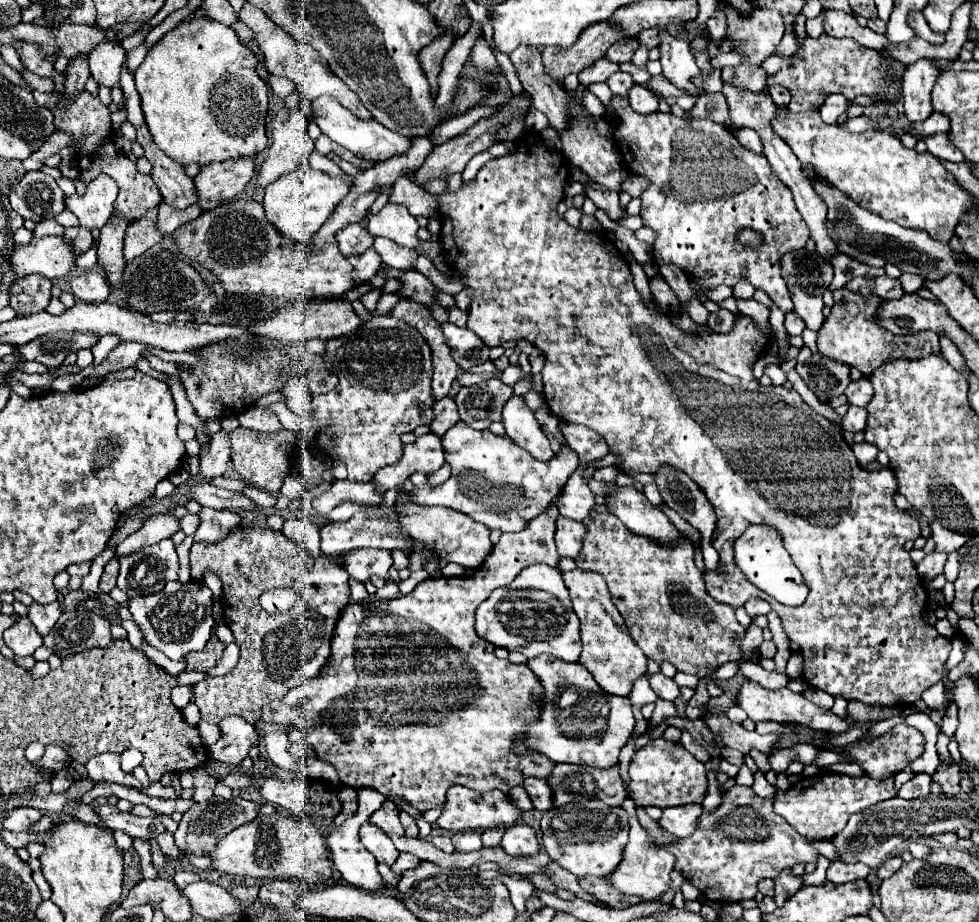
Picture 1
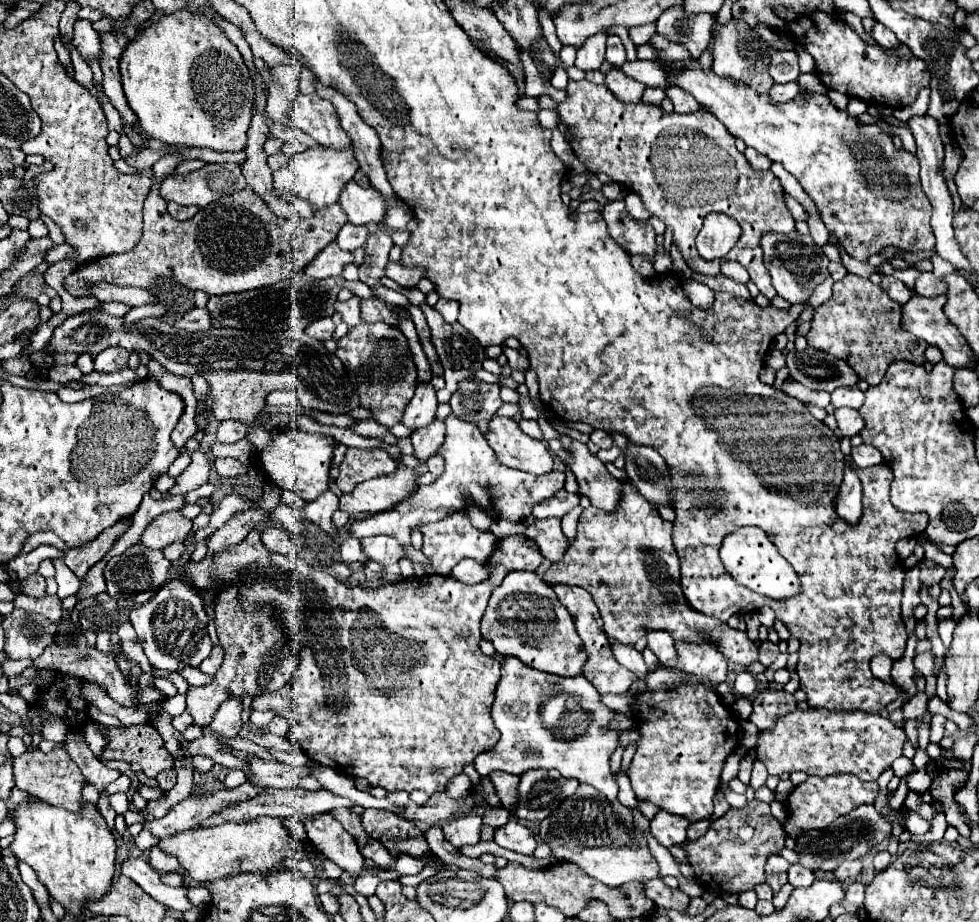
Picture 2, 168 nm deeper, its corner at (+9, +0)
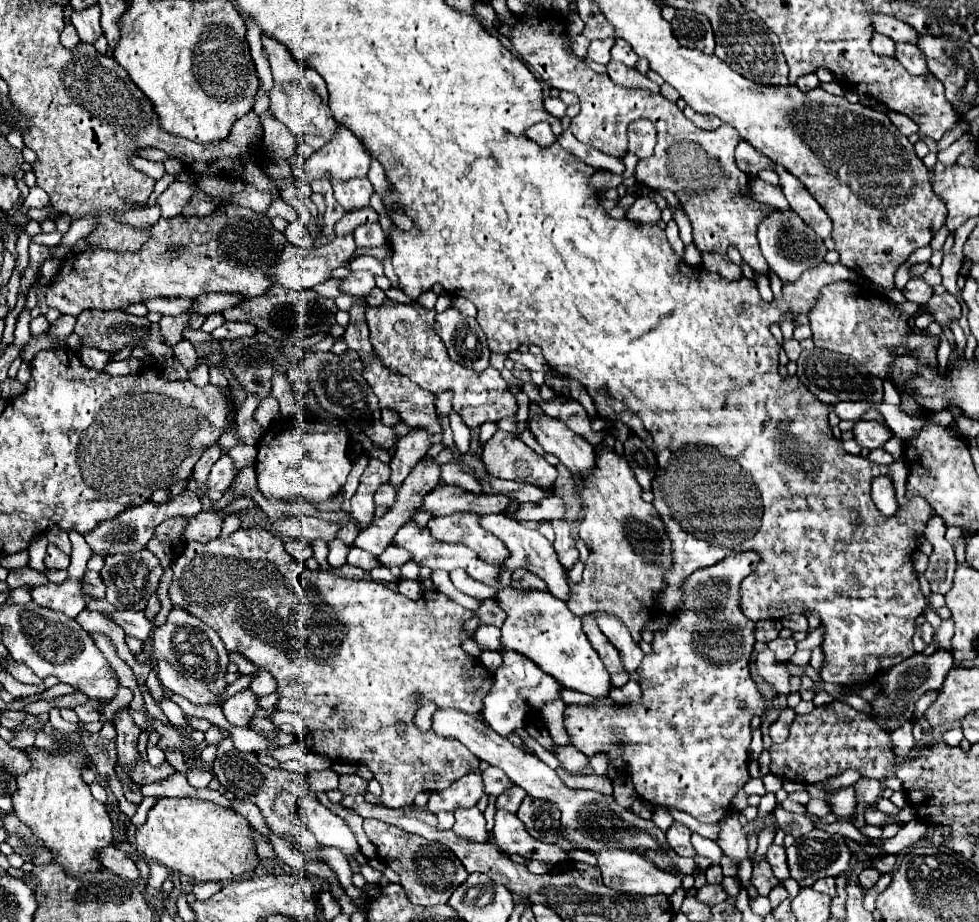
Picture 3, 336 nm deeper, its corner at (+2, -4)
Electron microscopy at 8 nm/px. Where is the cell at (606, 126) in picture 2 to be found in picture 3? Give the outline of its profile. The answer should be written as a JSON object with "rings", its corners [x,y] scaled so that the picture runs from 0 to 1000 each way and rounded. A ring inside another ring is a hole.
{"rings":[[[523,16],[511,23],[511,36],[521,42],[523,51],[531,57],[535,68],[550,79],[562,94],[584,99],[592,107],[592,123],[584,129],[582,142],[599,157],[613,162],[625,170],[635,172],[641,164],[639,138],[648,129],[664,129],[672,142],[672,155],[666,170],[652,175],[650,194],[664,205],[684,205],[693,214],[709,246],[709,264],[715,272],[742,274],[746,266],[752,266],[758,281],[778,298],[784,298],[782,281],[776,274],[772,261],[772,248],[778,235],[791,225],[778,222],[766,214],[766,194],[752,181],[750,162],[756,153],[754,142],[742,133],[729,142],[711,140],[691,112],[678,107],[674,101],[660,97],[639,97],[623,88],[621,81],[605,77],[594,64],[580,55],[578,27],[566,25],[558,18],[529,18]]]}

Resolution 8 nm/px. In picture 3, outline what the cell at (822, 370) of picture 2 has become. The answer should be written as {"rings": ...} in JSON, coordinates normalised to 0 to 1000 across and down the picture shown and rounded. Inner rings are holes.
{"rings":[[[840,379],[819,381],[815,389],[815,409],[817,413],[844,439],[852,439],[858,435],[889,435],[889,437],[901,437],[903,420],[901,411],[887,405],[880,394],[872,392],[872,387],[864,387],[858,383],[848,383]]]}

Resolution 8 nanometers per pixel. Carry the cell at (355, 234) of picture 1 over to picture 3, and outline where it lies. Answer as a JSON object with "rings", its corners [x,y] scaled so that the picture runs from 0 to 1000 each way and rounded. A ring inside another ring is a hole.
{"rings":[[[376,242],[376,244],[366,244],[362,251],[362,259],[366,268],[384,268],[384,266],[394,266],[396,257],[390,251],[388,242]]]}

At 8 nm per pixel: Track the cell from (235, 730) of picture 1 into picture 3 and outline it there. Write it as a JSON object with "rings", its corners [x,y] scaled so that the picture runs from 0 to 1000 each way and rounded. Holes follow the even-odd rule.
{"rings":[[[249,747],[249,749],[233,756],[227,765],[227,771],[229,771],[231,780],[237,786],[243,786],[243,789],[251,789],[255,778],[259,778],[259,773],[264,769],[266,769],[264,754],[259,754],[255,747]]]}

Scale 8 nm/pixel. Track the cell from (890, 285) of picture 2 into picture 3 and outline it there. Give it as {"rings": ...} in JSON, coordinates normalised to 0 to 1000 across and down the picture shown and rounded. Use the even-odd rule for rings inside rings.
{"rings":[[[932,300],[927,305],[927,309],[923,311],[923,318],[925,318],[927,326],[946,331],[946,326],[952,322],[952,311],[942,300]]]}

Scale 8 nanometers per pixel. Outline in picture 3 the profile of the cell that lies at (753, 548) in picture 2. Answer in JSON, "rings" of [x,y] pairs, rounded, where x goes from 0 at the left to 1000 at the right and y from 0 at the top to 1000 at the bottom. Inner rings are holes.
{"rings":[[[752,600],[752,602],[746,602],[742,604],[740,608],[735,608],[733,613],[729,615],[719,615],[719,617],[713,617],[707,621],[707,626],[701,626],[701,632],[697,632],[697,652],[693,654],[693,661],[688,661],[688,671],[684,674],[684,678],[680,682],[674,682],[668,687],[668,693],[666,693],[666,708],[658,713],[656,721],[650,726],[652,730],[652,741],[654,741],[654,747],[656,747],[656,754],[652,760],[648,762],[633,762],[633,760],[627,760],[623,756],[619,758],[609,758],[605,765],[578,765],[576,769],[576,786],[578,786],[578,793],[582,797],[582,806],[599,817],[601,821],[607,821],[609,817],[617,817],[621,823],[637,823],[639,828],[639,836],[648,849],[648,856],[652,860],[654,867],[662,869],[664,873],[674,873],[674,875],[691,875],[695,880],[701,880],[705,882],[709,888],[713,888],[715,893],[735,893],[744,880],[746,880],[746,869],[748,864],[754,860],[754,856],[758,856],[764,845],[766,845],[766,838],[764,838],[764,810],[766,810],[766,804],[768,804],[768,791],[766,791],[766,780],[770,775],[778,778],[782,771],[784,771],[784,765],[782,765],[782,758],[776,754],[776,749],[772,747],[772,741],[768,739],[768,732],[766,732],[766,710],[770,706],[770,687],[766,687],[766,682],[750,682],[750,665],[744,665],[744,652],[752,652],[754,650],[754,634],[758,632],[760,626],[766,624],[766,619],[774,613],[774,602],[772,600]],[[627,795],[635,795],[635,802],[639,804],[639,810],[631,812],[631,810],[625,810],[625,804],[623,802]]]}

